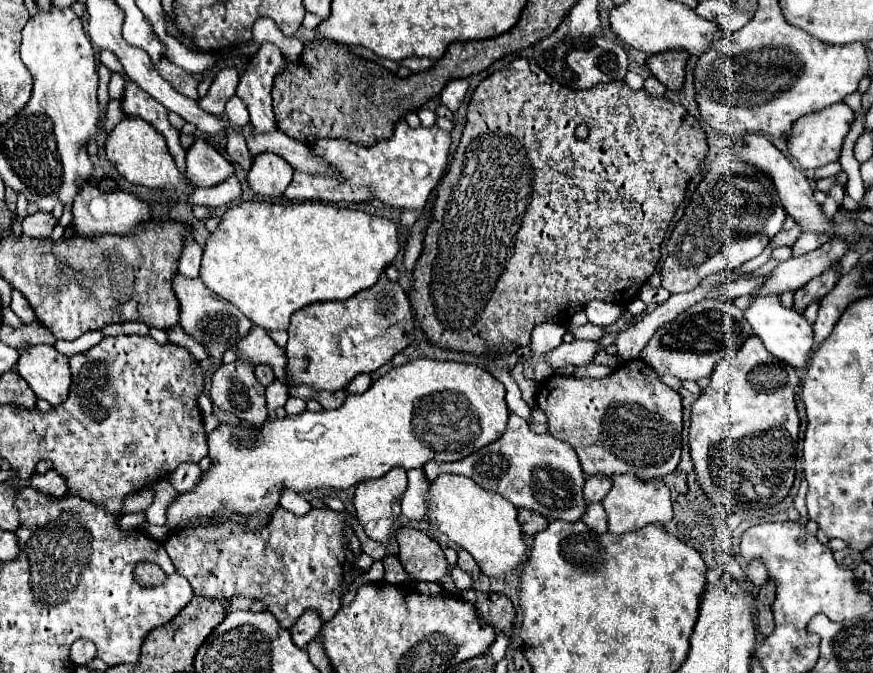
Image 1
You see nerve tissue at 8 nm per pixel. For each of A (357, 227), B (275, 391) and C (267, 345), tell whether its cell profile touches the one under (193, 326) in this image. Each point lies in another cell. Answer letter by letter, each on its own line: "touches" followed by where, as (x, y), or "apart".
A: touches (226, 300)
B: apart
C: touches (244, 336)

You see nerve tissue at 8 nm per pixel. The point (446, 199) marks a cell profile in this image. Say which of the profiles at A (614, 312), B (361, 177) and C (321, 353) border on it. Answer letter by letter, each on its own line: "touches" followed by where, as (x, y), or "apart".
A: touches (604, 300)
B: touches (440, 180)
C: touches (412, 310)

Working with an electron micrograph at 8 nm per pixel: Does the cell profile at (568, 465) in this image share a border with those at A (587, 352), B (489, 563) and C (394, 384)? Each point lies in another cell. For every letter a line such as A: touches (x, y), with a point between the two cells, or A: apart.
A: apart
B: touches (477, 484)
C: touches (472, 452)

